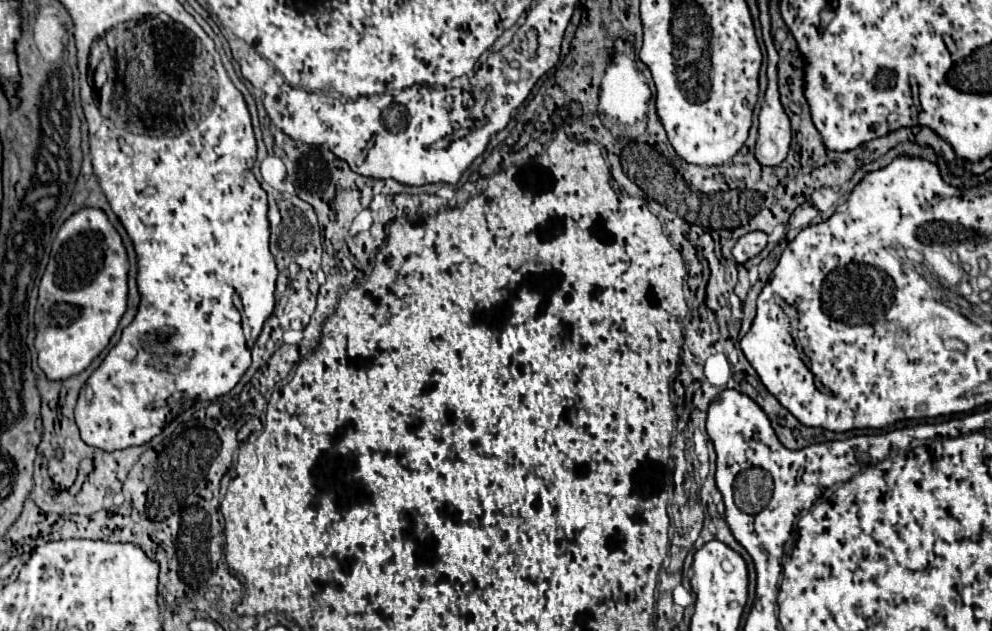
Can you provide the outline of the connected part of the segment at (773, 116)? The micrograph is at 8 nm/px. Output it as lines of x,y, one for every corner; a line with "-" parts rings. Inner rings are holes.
763,34
765,46
767,46
767,78
769,86
765,92
765,102
761,106
759,114
759,136
755,146
755,158
763,166
777,166
785,160
789,152
791,142
791,122
785,114
783,104
779,102
779,90
777,90
777,50
773,46
773,38
769,34

